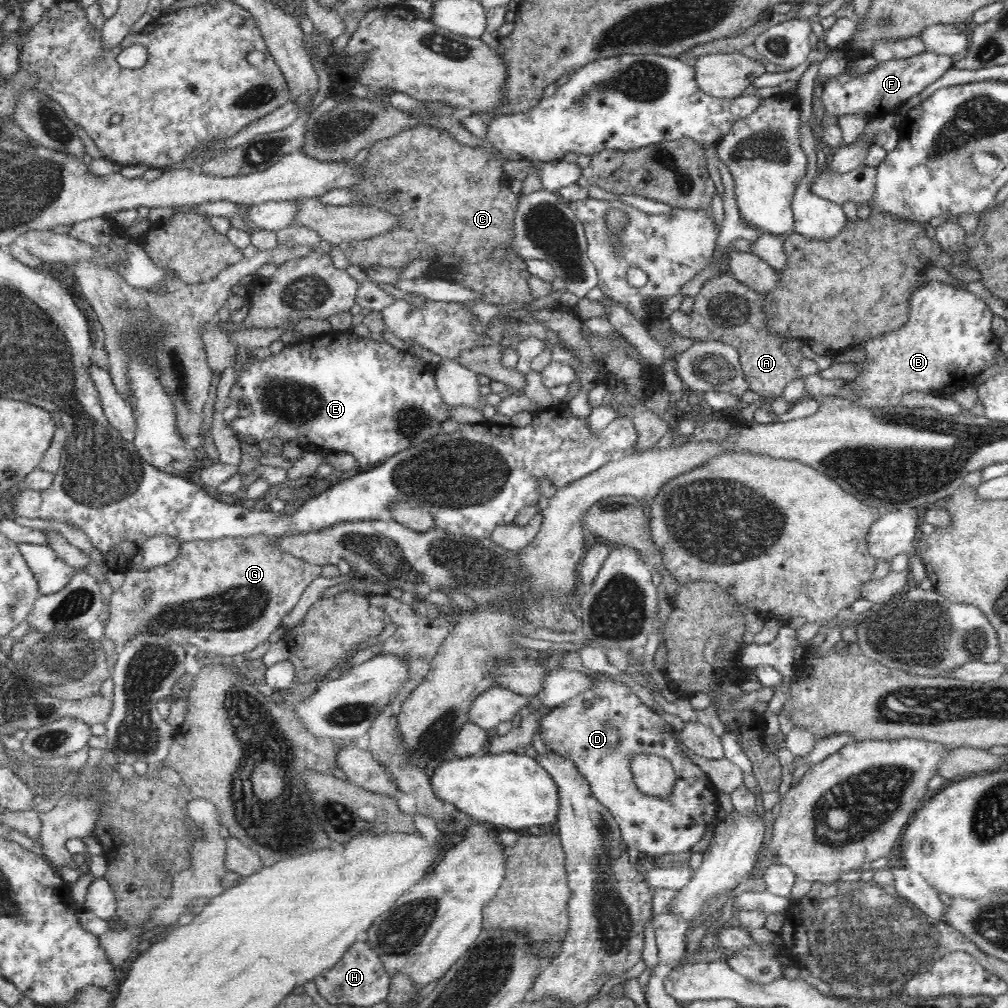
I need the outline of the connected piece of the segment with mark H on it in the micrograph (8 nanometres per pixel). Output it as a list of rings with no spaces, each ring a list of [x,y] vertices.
[[[361,934],[355,944],[330,970],[320,973],[314,980],[317,992],[334,1006],[347,1004],[352,1007],[365,1007],[380,1004],[389,992],[390,975],[378,953],[368,945],[366,935]]]

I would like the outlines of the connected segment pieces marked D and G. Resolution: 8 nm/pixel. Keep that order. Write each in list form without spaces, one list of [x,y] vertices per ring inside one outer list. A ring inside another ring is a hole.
[[[594,678],[595,687],[592,687],[591,691],[576,695],[543,716],[538,728],[539,738],[548,752],[570,759],[578,773],[588,779],[592,795],[618,822],[623,842],[630,849],[644,852],[645,857],[652,861],[662,854],[682,854],[690,851],[704,838],[714,822],[713,819],[721,814],[715,785],[685,754],[684,746],[680,745],[680,738],[675,736],[675,731],[665,717],[642,703],[627,685],[612,678]],[[638,752],[656,754],[670,761],[675,776],[672,798],[660,799],[639,790],[628,767],[628,756]]]
[[[252,535],[249,537],[226,537],[214,540],[193,540],[190,542],[183,542],[178,548],[178,556],[168,562],[168,564],[155,566],[154,568],[136,571],[130,570],[125,574],[125,581],[119,589],[113,591],[110,595],[108,606],[108,619],[104,626],[102,626],[102,639],[110,640],[116,646],[116,650],[120,652],[125,647],[130,639],[143,635],[144,633],[152,633],[160,637],[166,637],[172,639],[174,643],[186,648],[188,645],[195,646],[200,655],[232,657],[235,654],[246,653],[252,651],[256,646],[262,644],[264,640],[270,636],[270,632],[280,628],[280,623],[284,620],[284,616],[290,613],[290,611],[296,606],[300,600],[300,595],[309,584],[312,584],[314,578],[320,576],[320,565],[312,564],[298,558],[288,552],[278,549],[276,545],[272,545],[272,542],[276,540],[276,537],[268,537],[268,535]]]

